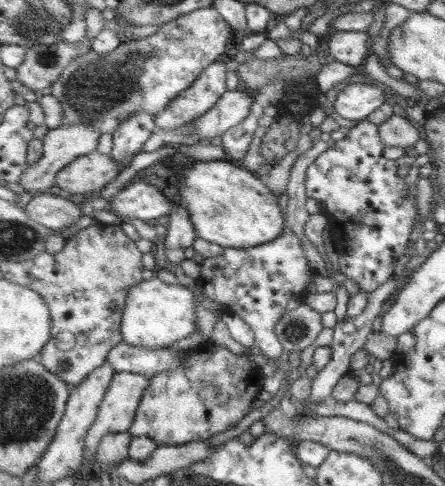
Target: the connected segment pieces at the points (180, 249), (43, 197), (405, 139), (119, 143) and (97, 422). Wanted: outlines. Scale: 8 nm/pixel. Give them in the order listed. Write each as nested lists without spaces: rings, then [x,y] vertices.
[[[179,205],[170,213],[170,220],[167,227],[167,233],[161,241],[164,245],[164,256],[171,266],[181,264],[184,260],[184,250],[190,248],[196,240],[197,234],[188,210]]]
[[[50,192],[33,195],[32,199],[23,205],[23,209],[34,222],[50,230],[66,230],[83,215],[82,208],[70,202],[67,195],[53,195]]]
[[[394,114],[379,126],[379,138],[385,147],[404,148],[407,152],[420,140],[419,132],[410,120]]]
[[[139,113],[124,122],[112,134],[113,147],[109,155],[116,162],[118,172],[124,170],[132,158],[142,150],[144,142],[154,134],[156,127],[152,116],[147,113]]]
[[[118,372],[112,375],[108,390],[104,393],[102,403],[98,407],[96,419],[94,419],[92,426],[90,426],[86,433],[83,465],[80,467],[80,470],[83,466],[90,466],[90,460],[95,457],[96,448],[98,448],[100,440],[105,434],[127,432],[132,426],[138,403],[140,403],[140,399],[144,395],[144,390],[148,389],[148,385],[150,385],[150,378],[140,374]]]

